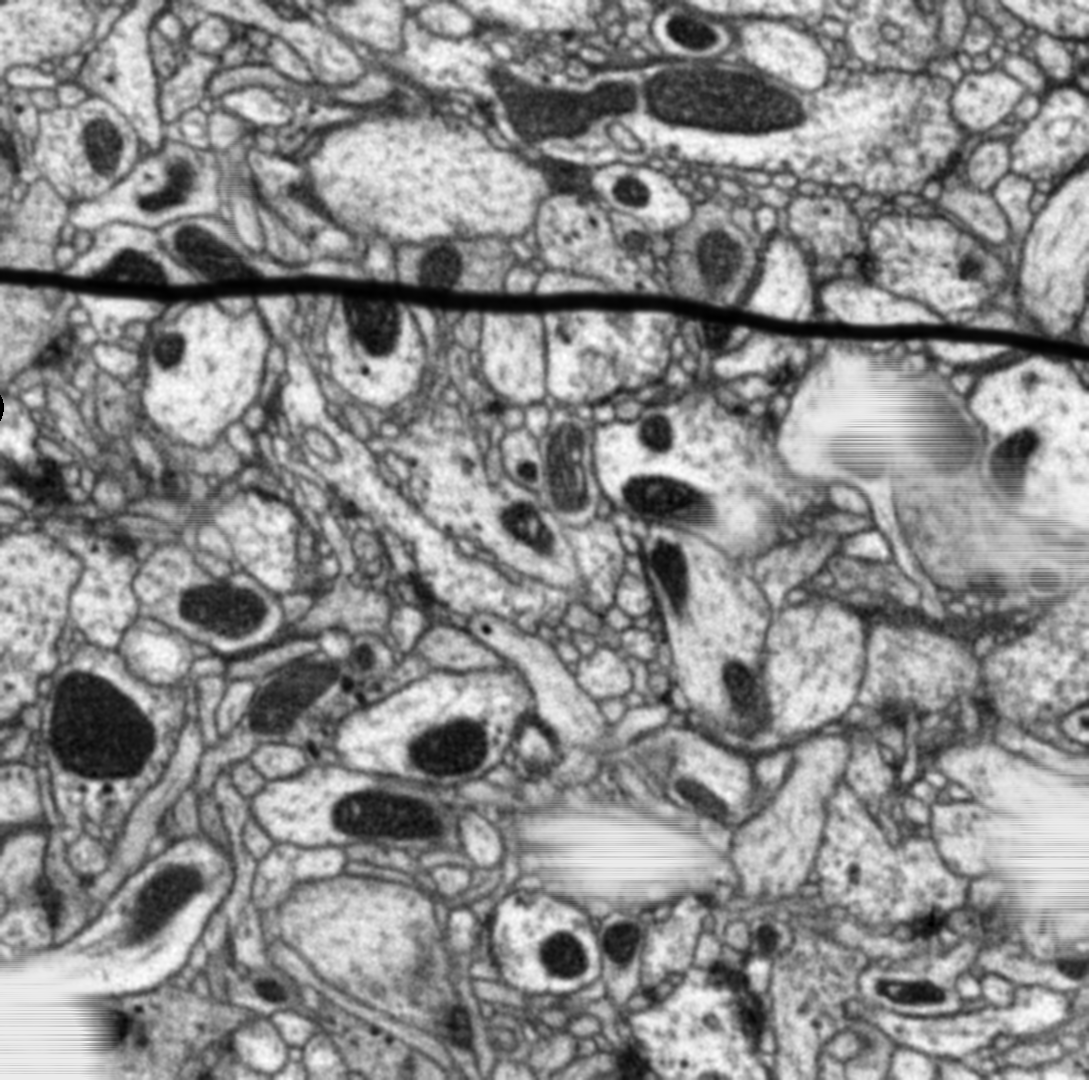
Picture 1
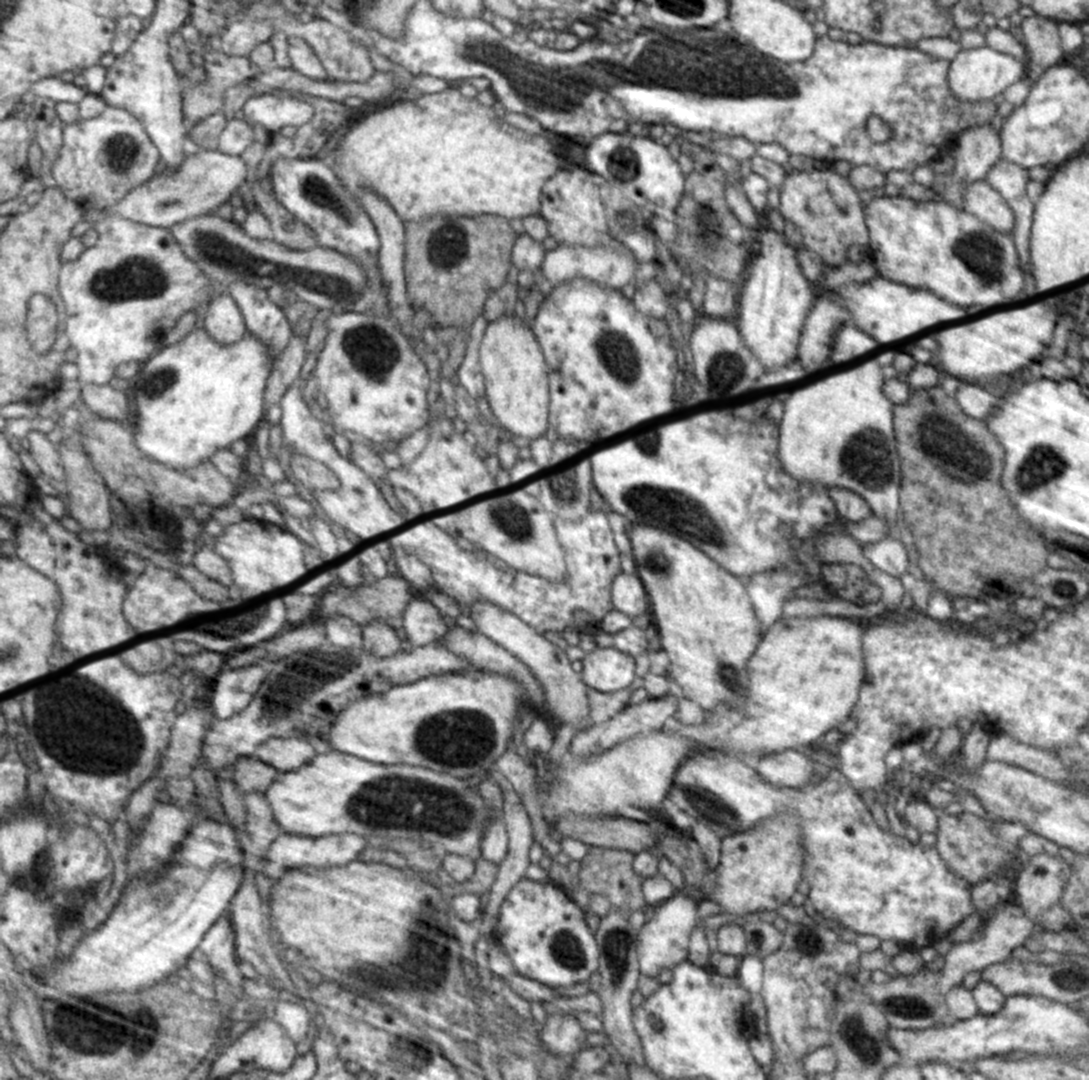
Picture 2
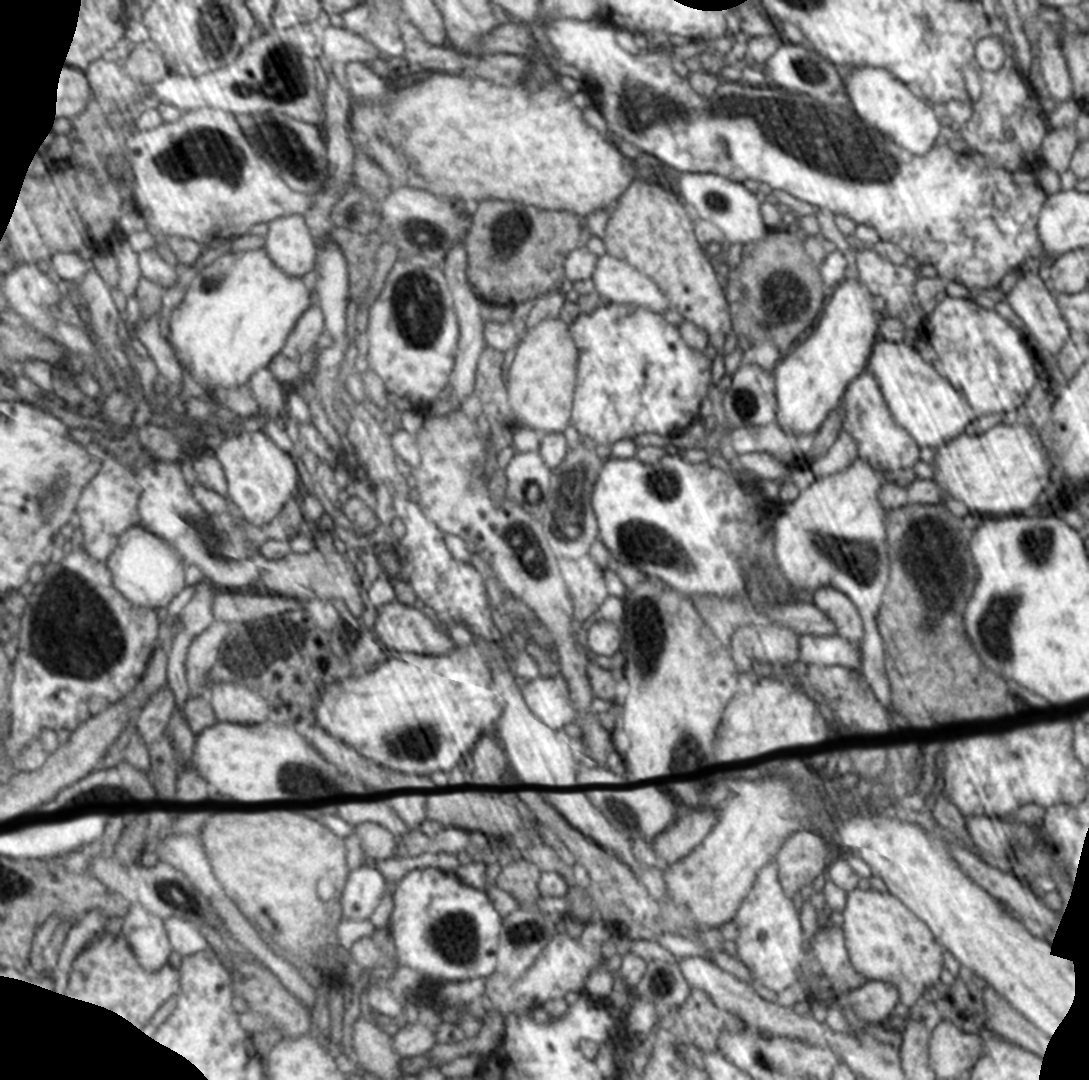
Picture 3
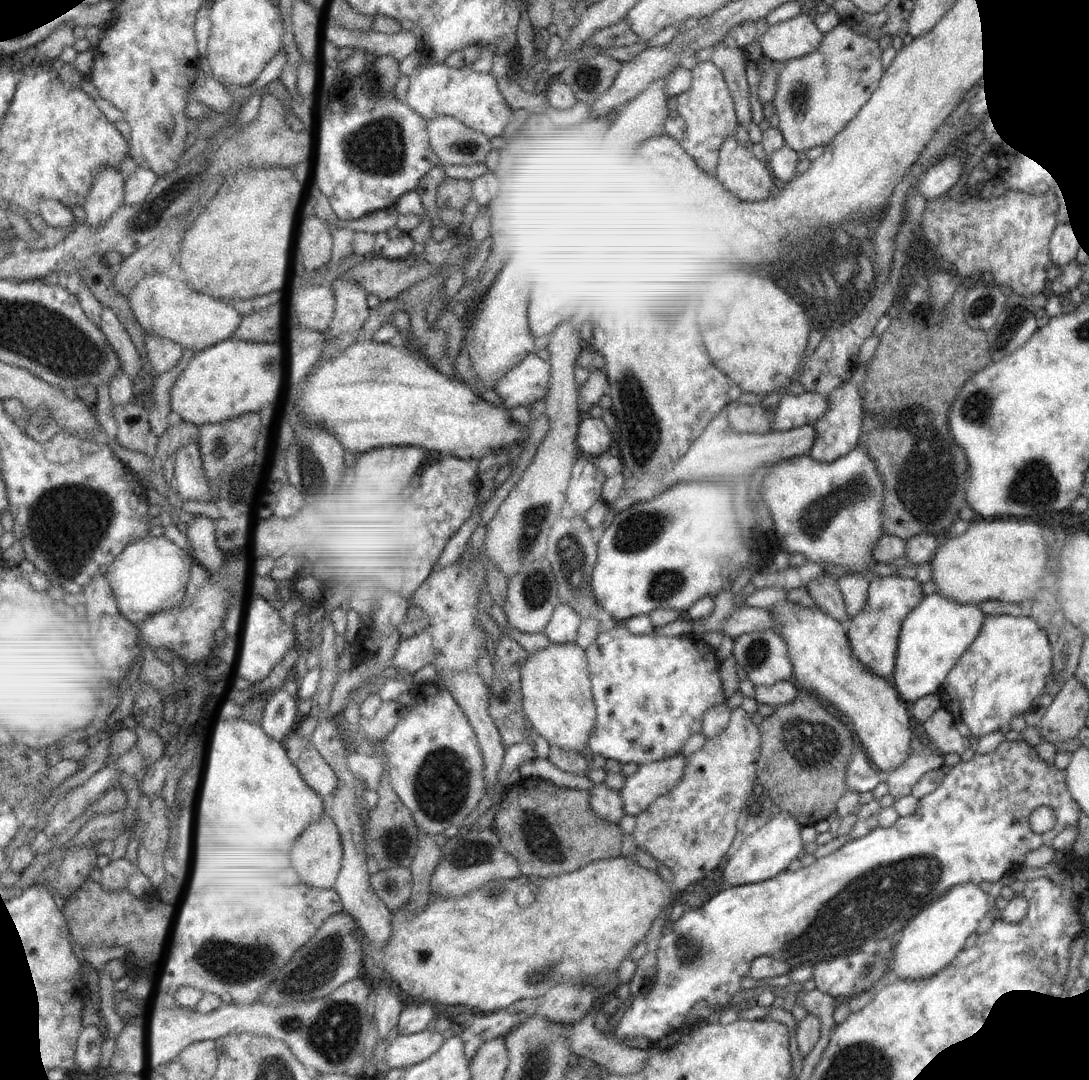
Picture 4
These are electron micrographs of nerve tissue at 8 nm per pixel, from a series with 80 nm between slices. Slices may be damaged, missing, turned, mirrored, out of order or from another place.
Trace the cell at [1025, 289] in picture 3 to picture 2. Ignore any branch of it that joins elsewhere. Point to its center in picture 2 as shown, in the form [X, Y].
[982, 200]

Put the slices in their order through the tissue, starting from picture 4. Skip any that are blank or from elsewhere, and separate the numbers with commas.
4, 3, 1, 2

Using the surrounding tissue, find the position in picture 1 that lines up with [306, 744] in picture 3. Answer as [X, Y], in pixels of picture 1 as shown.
[353, 779]

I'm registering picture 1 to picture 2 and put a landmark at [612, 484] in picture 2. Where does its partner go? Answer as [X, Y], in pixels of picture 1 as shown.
[621, 478]

